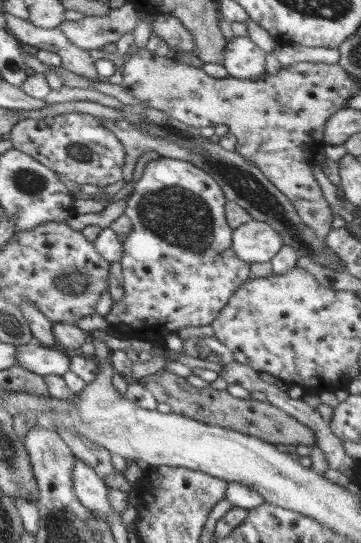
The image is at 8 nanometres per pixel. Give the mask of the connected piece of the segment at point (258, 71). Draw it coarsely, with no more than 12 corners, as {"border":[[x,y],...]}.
{"border":[[249,37],[227,39],[229,76],[264,75],[266,54]]}

